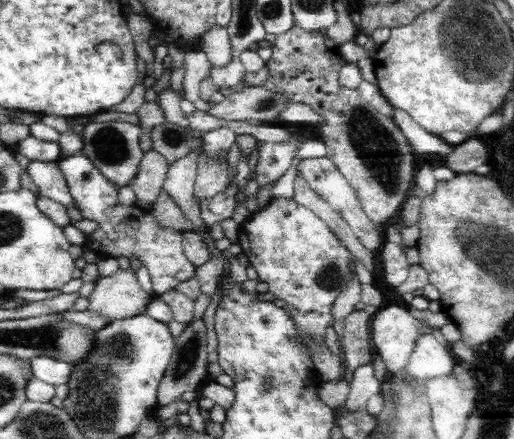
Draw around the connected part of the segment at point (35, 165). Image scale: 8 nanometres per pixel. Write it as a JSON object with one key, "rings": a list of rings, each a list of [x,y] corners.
{"rings":[[[34,160],[29,164],[26,172],[33,179],[40,195],[45,195],[67,208],[76,208],[82,212],[81,205],[71,195],[67,180],[58,167],[58,163]]]}

